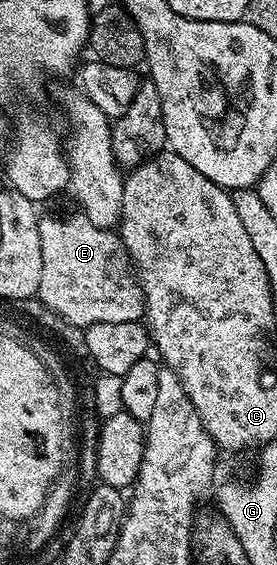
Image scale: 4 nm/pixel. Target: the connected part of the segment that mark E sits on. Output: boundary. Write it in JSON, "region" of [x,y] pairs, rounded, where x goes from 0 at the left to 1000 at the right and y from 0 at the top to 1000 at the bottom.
{"region":[[[289,379],[238,389],[152,381],[141,435],[155,435],[155,485],[130,527],[245,572],[303,584],[357,570],[498,570],[520,561],[509,497],[419,409],[343,400]]]}

